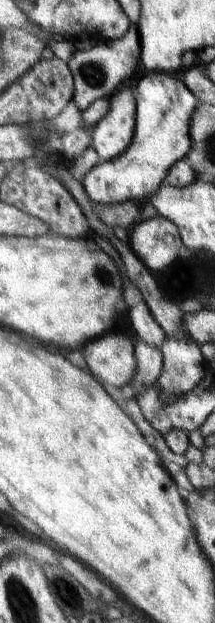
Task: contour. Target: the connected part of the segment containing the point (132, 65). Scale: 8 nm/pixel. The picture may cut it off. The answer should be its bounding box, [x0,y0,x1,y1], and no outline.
[66,23,141,110]

